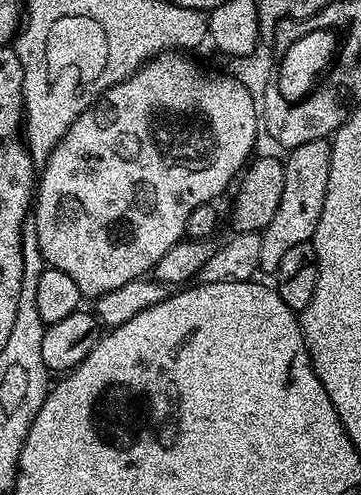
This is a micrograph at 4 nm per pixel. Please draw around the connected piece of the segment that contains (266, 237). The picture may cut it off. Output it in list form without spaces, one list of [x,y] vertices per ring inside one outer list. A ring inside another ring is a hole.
[[[327,139],[305,141],[305,145],[290,148],[283,168],[285,169],[285,189],[281,189],[281,205],[273,213],[273,221],[261,233],[261,261],[259,271],[274,273],[281,265],[285,253],[293,245],[312,242],[315,238],[317,221],[321,221],[321,209],[325,205],[325,189],[329,189],[329,169],[331,168],[331,145]]]

